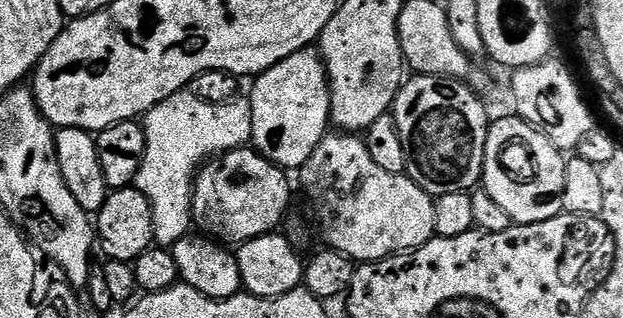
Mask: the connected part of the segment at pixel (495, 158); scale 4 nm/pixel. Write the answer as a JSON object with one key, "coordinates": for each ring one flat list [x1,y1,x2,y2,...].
{"coordinates":[[511,116,511,118,494,118,490,123,490,131,486,137,484,144,484,168,482,169,481,189,488,192,488,196,492,196,492,200,496,200,496,204,500,204,500,208,504,208,504,212,508,212,511,223,527,226,528,224,540,224,544,220,552,220,557,214,563,213,562,205,564,204,564,168,566,167,566,158,563,151,557,150,555,146,548,140,548,136,540,133,535,126,528,124,523,118]]}

